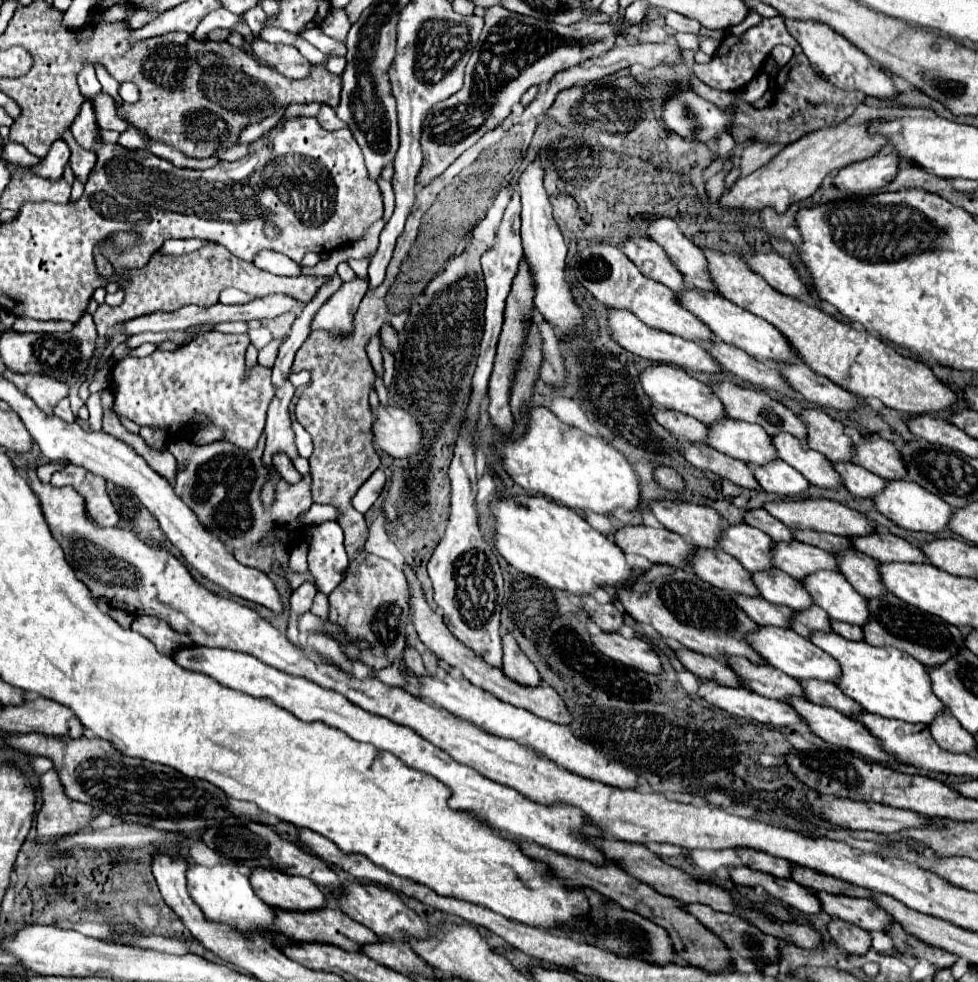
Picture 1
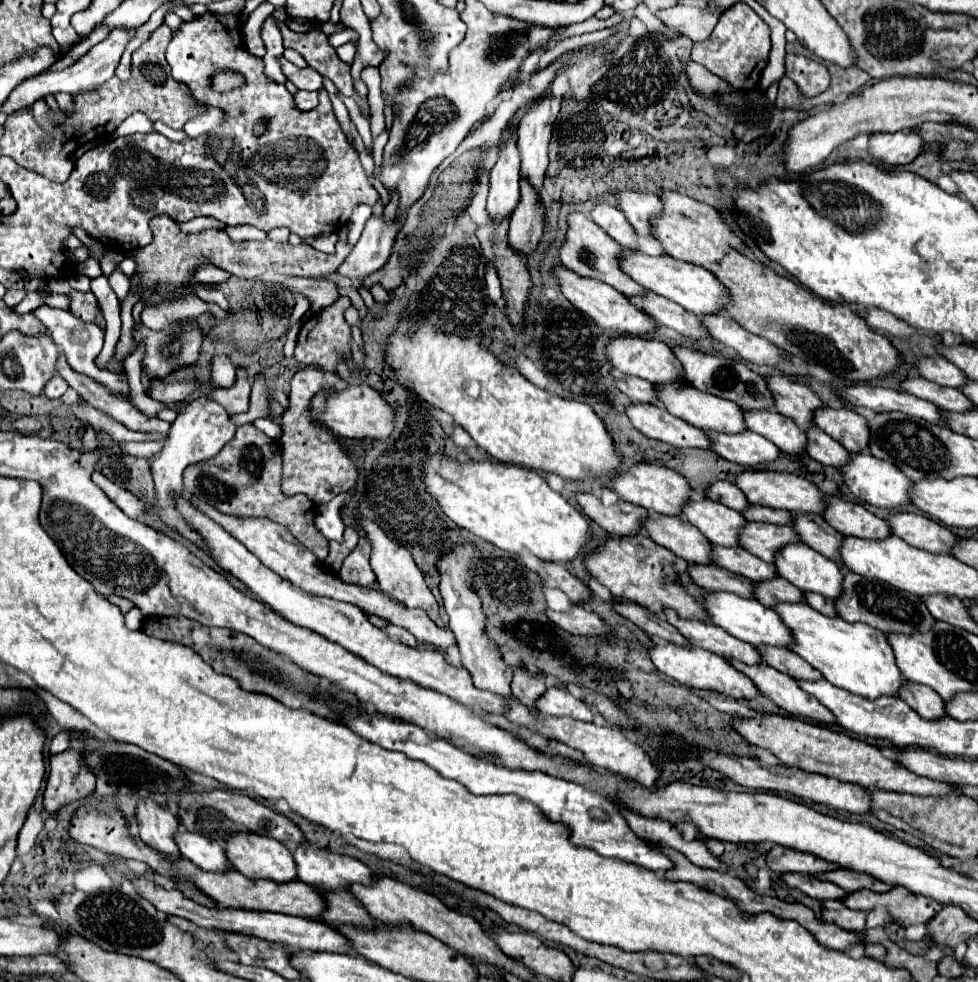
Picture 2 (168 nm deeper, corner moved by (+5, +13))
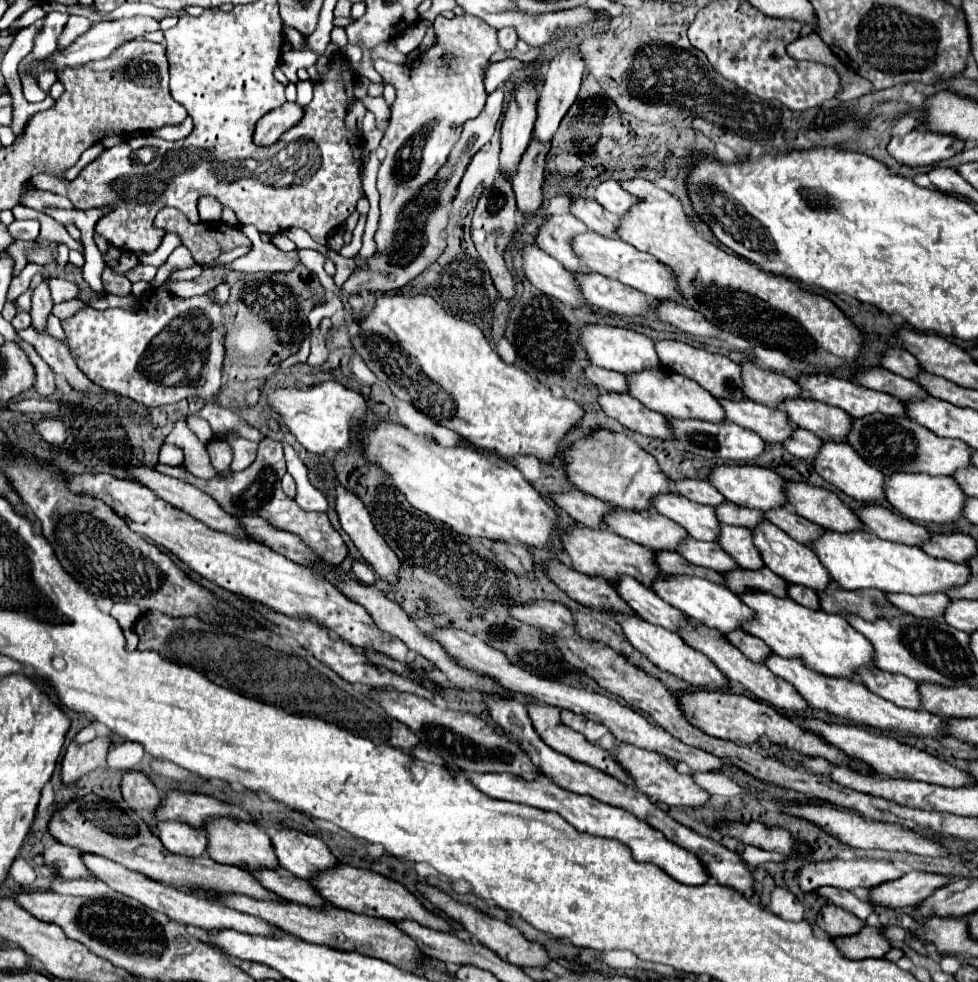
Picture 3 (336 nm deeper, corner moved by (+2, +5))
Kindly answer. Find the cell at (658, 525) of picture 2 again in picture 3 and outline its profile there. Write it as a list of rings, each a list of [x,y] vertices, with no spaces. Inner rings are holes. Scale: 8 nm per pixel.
[[[614,509],[610,515],[606,515],[606,523],[614,533],[652,549],[654,553],[660,553],[662,549],[678,551],[678,545],[688,537],[686,529],[682,529],[668,517],[662,517],[656,509]]]

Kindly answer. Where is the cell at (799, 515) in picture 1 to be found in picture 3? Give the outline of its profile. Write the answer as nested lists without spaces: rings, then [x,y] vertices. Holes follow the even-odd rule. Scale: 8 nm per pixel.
[[[722,465],[716,467],[710,475],[710,483],[732,503],[748,509],[760,509],[770,511],[784,507],[788,503],[786,497],[786,479],[782,479],[778,473],[758,467],[758,465]]]

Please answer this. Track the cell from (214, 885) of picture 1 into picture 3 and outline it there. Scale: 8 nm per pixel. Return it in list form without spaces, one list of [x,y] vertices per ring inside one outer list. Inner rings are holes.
[[[160,821],[158,827],[158,837],[162,845],[174,853],[174,855],[184,855],[184,857],[202,857],[206,855],[208,839],[206,833],[200,829],[194,829],[186,823],[178,821]]]

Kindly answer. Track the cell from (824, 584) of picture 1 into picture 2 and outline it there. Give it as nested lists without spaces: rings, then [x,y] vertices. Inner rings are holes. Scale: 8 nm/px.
[[[801,541],[783,545],[775,553],[775,569],[779,577],[785,577],[801,591],[813,591],[829,599],[841,593],[843,573],[839,565]]]

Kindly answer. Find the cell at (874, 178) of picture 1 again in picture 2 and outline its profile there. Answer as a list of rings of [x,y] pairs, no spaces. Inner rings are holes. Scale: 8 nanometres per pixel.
[[[875,133],[869,141],[875,159],[889,165],[907,165],[925,151],[925,141],[917,133]]]

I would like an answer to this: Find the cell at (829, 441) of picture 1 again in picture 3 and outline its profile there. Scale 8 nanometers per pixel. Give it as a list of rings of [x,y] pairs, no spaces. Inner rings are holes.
[[[754,363],[742,365],[742,379],[744,379],[746,397],[770,409],[780,409],[784,401],[798,399],[802,391],[794,379],[780,373],[764,371]]]

